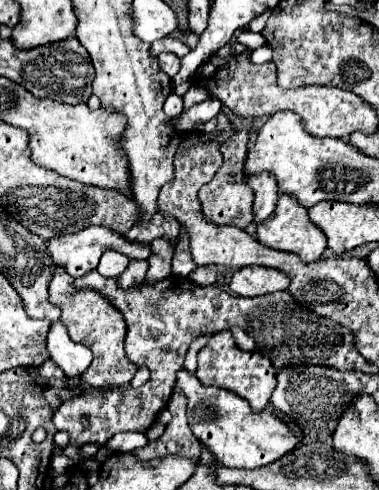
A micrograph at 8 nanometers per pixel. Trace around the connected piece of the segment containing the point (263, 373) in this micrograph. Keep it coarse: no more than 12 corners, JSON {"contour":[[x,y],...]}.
{"contour":[[228,330],[200,350],[196,376],[206,386],[266,408],[276,368],[240,350]]}

